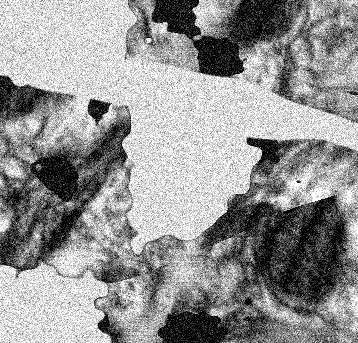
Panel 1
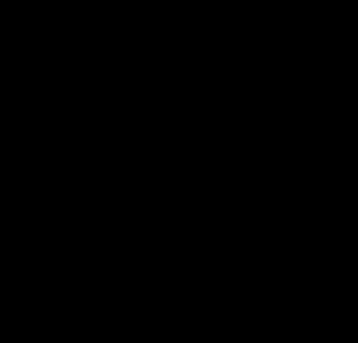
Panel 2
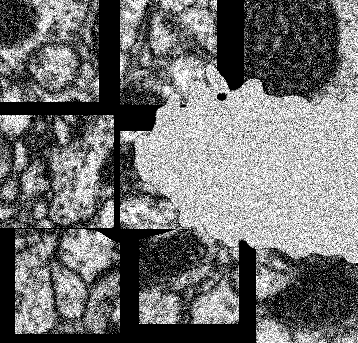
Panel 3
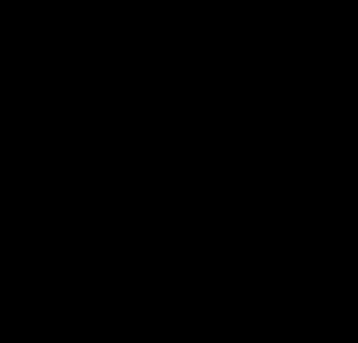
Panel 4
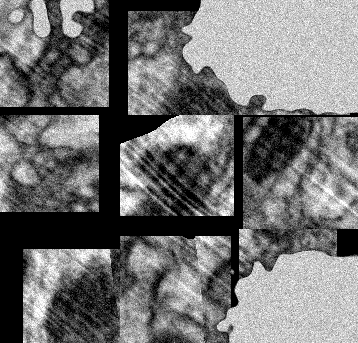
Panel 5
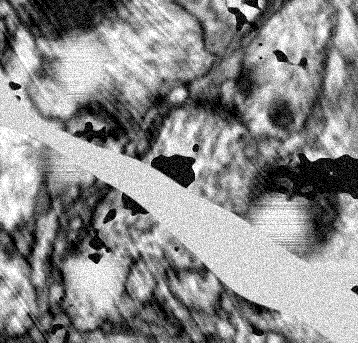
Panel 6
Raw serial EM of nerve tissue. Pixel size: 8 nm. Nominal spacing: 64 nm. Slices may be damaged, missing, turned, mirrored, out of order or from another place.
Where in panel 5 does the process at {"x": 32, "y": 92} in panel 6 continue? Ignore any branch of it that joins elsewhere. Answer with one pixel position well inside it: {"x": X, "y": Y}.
{"x": 23, "y": 173}

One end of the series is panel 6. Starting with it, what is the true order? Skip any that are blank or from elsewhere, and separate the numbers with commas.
6, 1, 3, 5

